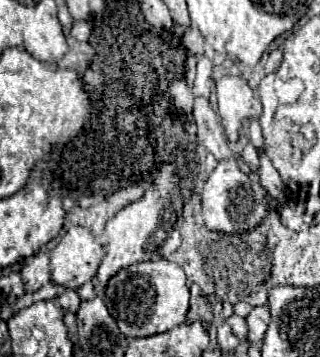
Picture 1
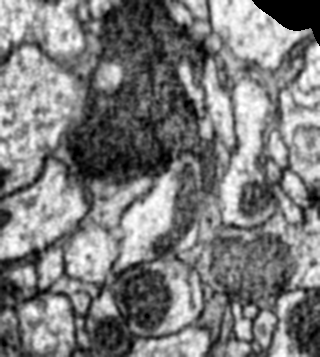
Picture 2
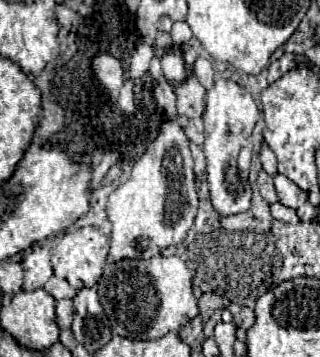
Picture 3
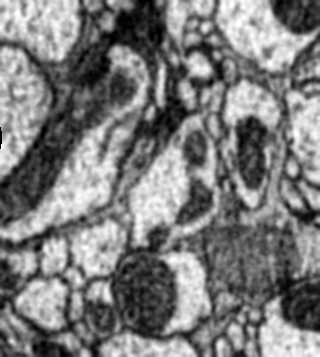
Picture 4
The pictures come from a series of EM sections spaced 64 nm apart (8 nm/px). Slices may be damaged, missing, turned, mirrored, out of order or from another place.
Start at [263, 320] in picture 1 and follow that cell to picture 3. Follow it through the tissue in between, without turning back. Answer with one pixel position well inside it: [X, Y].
[246, 319]

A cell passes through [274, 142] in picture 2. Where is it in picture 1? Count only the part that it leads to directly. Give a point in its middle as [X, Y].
[256, 133]

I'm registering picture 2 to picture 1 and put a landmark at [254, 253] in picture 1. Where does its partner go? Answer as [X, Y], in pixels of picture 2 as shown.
[267, 256]

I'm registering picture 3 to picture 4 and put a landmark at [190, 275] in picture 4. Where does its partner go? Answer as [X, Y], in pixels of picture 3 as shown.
[175, 279]

